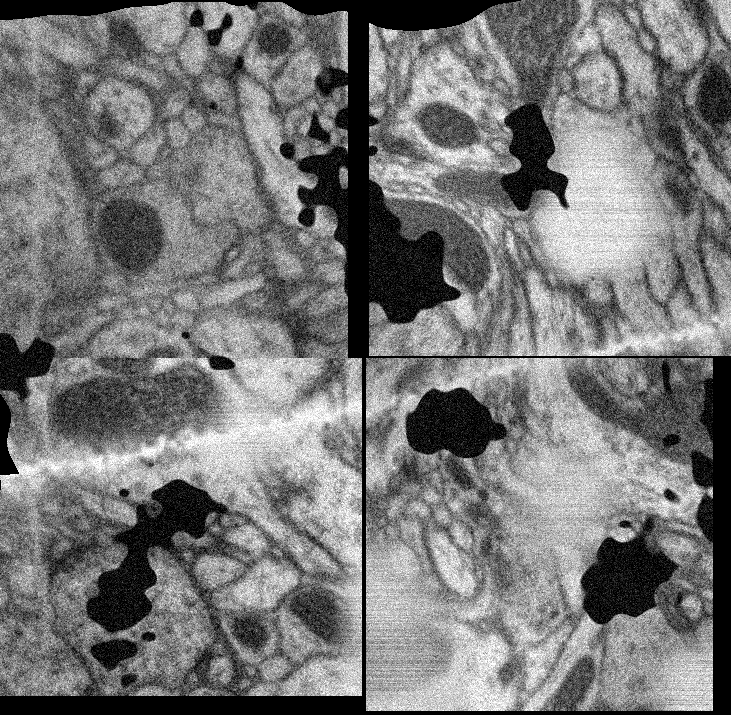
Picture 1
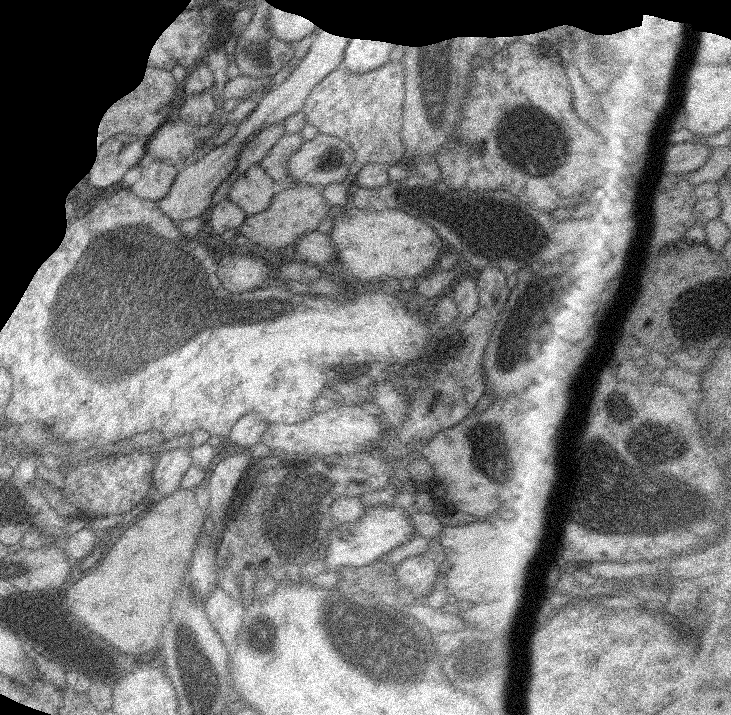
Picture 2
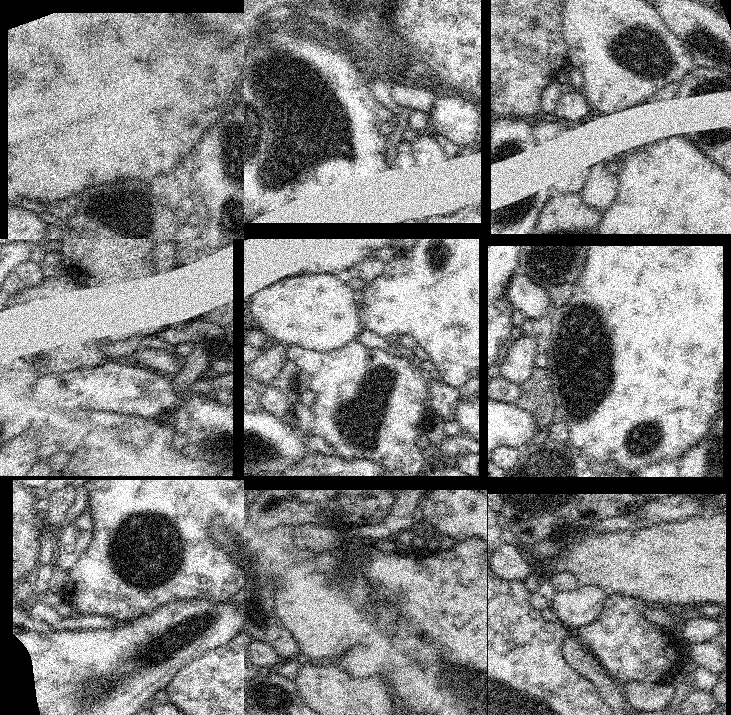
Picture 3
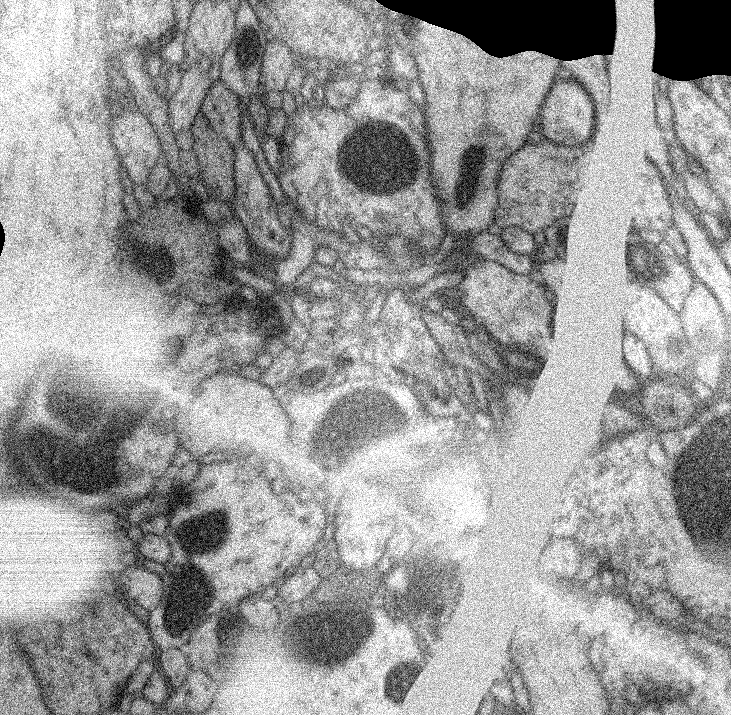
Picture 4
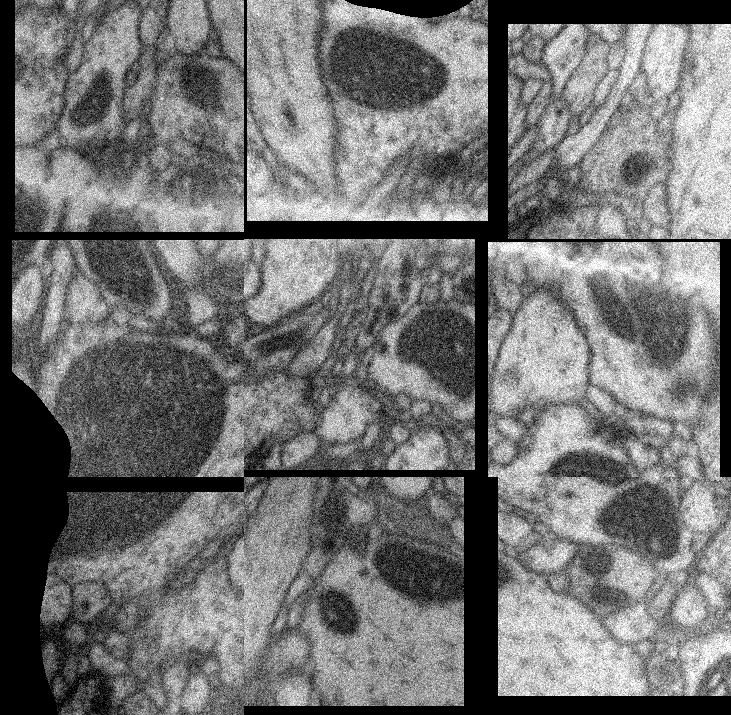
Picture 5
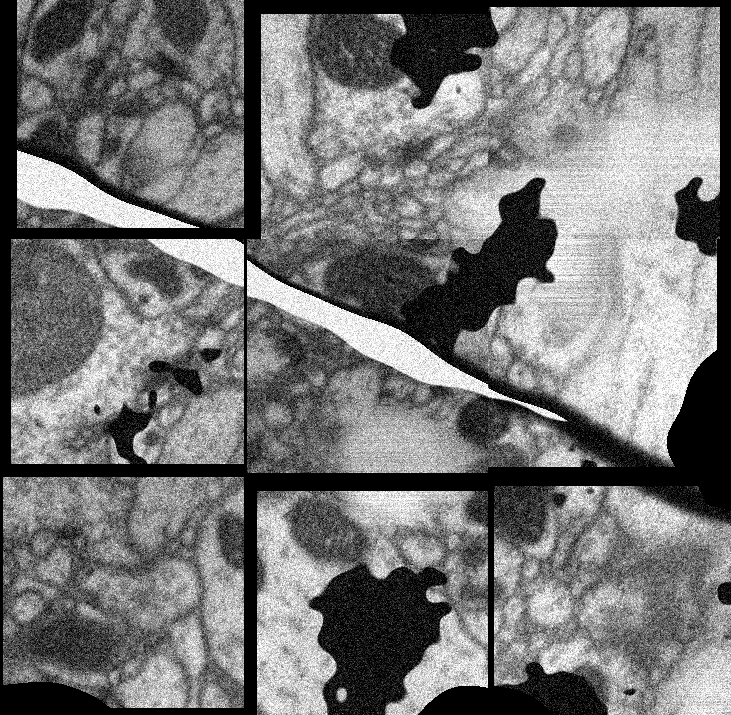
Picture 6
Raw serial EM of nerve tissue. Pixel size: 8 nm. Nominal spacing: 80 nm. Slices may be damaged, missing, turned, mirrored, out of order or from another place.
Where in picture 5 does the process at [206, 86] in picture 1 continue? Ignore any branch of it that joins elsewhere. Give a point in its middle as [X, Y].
[565, 53]

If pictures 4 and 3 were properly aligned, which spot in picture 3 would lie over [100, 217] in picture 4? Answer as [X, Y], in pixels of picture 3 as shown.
[76, 178]

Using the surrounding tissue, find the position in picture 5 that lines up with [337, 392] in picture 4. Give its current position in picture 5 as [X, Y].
[454, 313]

